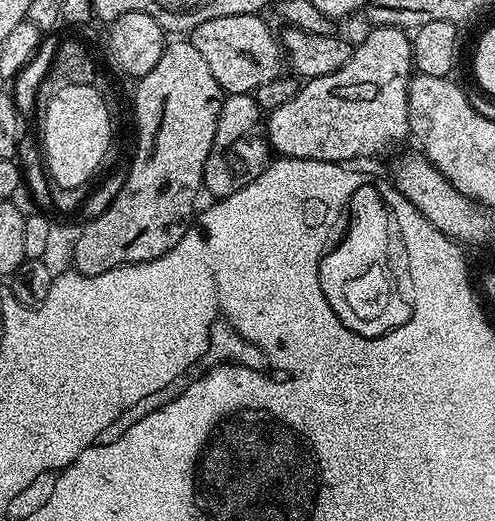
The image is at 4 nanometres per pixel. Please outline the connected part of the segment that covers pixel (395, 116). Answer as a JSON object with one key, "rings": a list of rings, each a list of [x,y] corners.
{"rings":[[[400,27],[369,29],[343,69],[302,82],[291,101],[268,112],[270,148],[286,159],[343,164],[383,154],[388,143],[409,135],[407,97],[414,71],[413,45],[406,32]]]}

